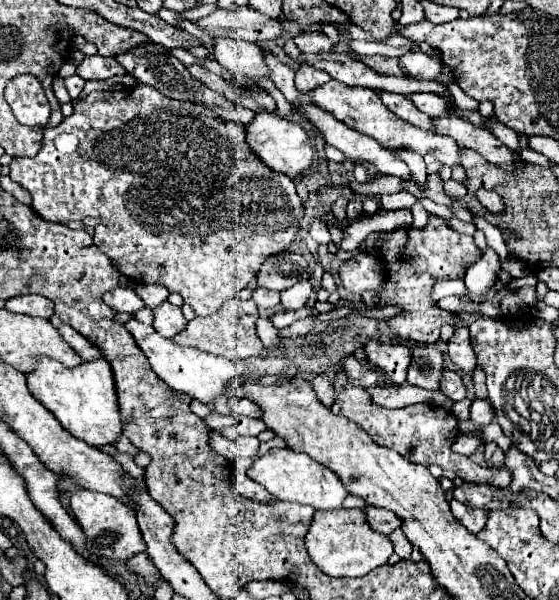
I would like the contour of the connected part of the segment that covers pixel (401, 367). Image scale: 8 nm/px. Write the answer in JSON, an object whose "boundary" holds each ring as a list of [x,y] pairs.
{"boundary":[[[368,341],[366,357],[372,363],[378,363],[396,383],[406,381],[406,371],[410,367],[410,347],[400,343],[378,343]]]}

